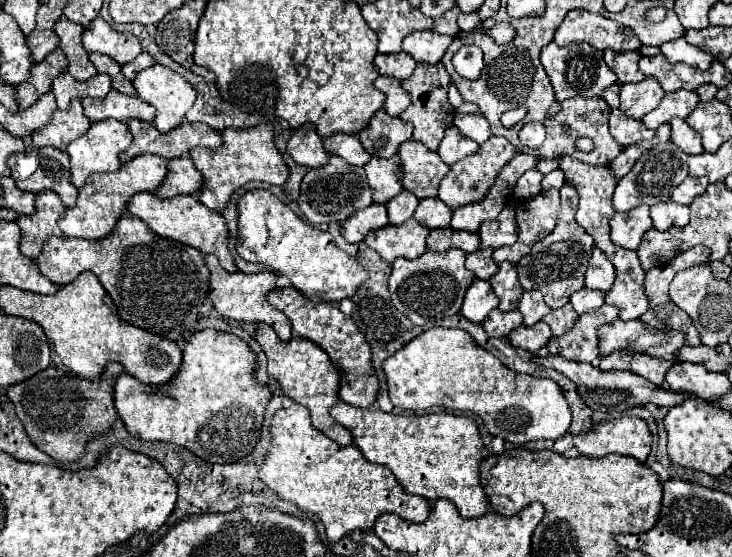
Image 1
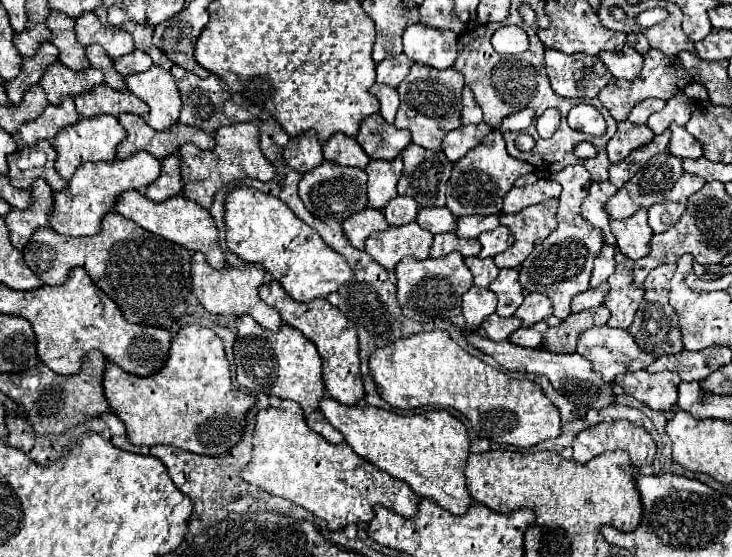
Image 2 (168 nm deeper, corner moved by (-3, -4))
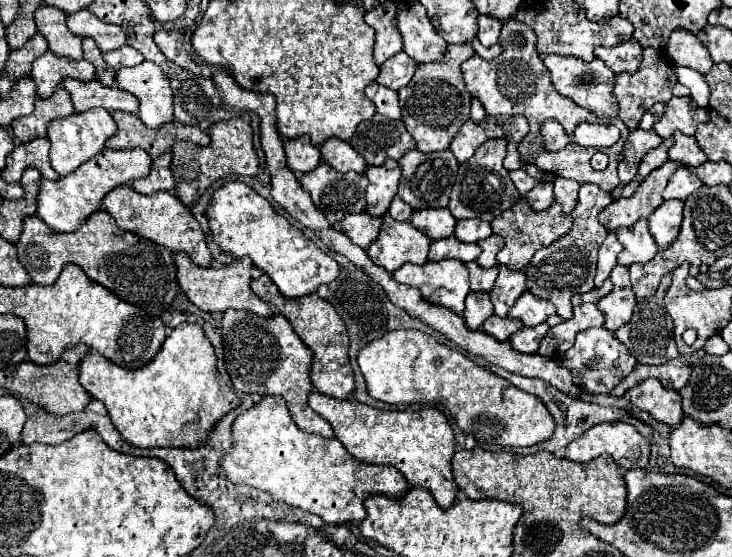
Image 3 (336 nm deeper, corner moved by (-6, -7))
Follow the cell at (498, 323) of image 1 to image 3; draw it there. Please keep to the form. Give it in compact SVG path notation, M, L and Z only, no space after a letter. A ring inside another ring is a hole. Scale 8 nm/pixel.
M492 315L488 321L484 321L484 327L482 327L490 337L498 339L498 341L506 341L512 333L516 333L518 329L522 329L520 321L516 319L502 319L498 315Z

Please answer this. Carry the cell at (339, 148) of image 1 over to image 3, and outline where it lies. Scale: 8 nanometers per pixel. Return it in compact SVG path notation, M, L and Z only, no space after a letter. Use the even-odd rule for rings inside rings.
M328 139L320 145L320 153L322 153L322 161L332 165L334 169L338 171L356 171L360 175L364 175L368 163L364 161L364 157L360 157L352 145L348 141L342 141L342 139Z

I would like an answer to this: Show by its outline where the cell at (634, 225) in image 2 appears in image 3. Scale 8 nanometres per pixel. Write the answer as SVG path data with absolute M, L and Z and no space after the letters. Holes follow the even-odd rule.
M640 219L632 227L620 227L614 231L618 241L624 245L622 253L618 255L618 263L630 267L632 263L648 263L656 253L656 241L648 231L648 221Z

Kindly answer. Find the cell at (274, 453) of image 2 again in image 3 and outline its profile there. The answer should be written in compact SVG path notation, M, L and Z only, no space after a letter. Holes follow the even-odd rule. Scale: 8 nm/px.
M272 395L264 397L234 421L234 447L220 463L232 483L268 491L274 499L314 513L330 525L362 521L366 517L364 499L370 495L380 493L390 499L400 499L410 489L398 469L368 465L354 459L338 439L324 439L298 429L286 401Z

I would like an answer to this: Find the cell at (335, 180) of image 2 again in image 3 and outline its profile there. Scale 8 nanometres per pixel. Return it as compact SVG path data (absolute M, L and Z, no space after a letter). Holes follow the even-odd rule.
M320 163L314 171L306 173L302 179L300 179L302 187L310 193L316 209L332 223L340 223L346 215L350 213L364 213L366 211L366 185L368 185L368 179L364 175L358 175L358 173L340 173L336 169L332 169L330 165L326 163Z

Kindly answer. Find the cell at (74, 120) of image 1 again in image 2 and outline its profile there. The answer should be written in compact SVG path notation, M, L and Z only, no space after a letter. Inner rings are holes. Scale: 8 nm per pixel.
M63 98L59 106L49 104L41 114L41 118L35 118L33 122L25 122L25 126L21 126L19 130L19 136L25 144L33 146L37 140L43 140L43 138L53 140L61 128L75 124L77 120L79 120L79 114L75 110L73 98Z

